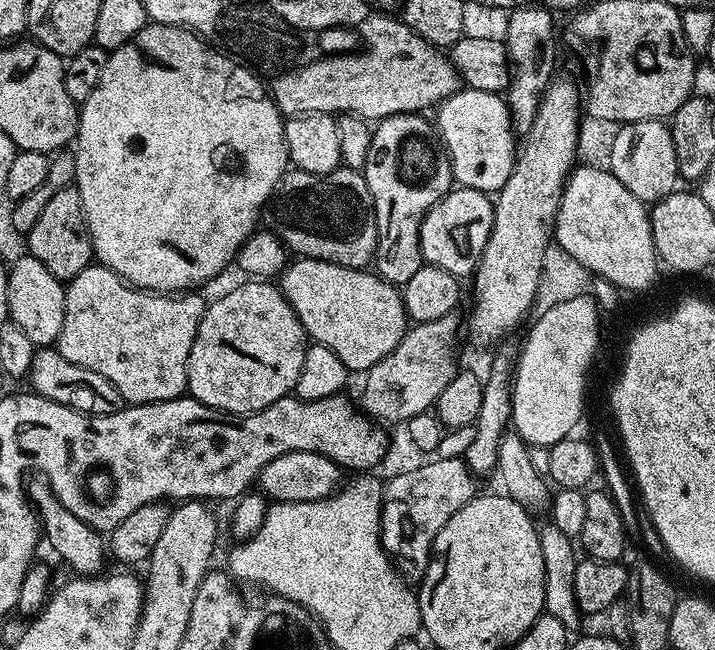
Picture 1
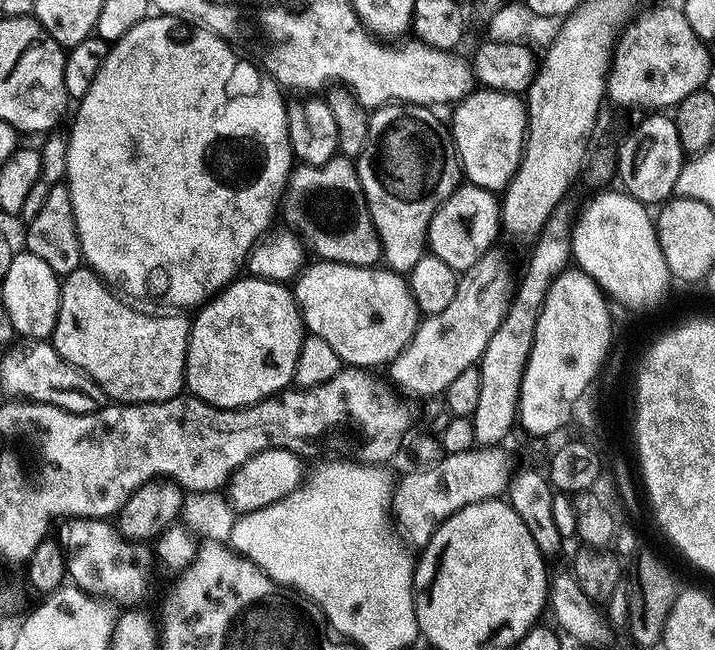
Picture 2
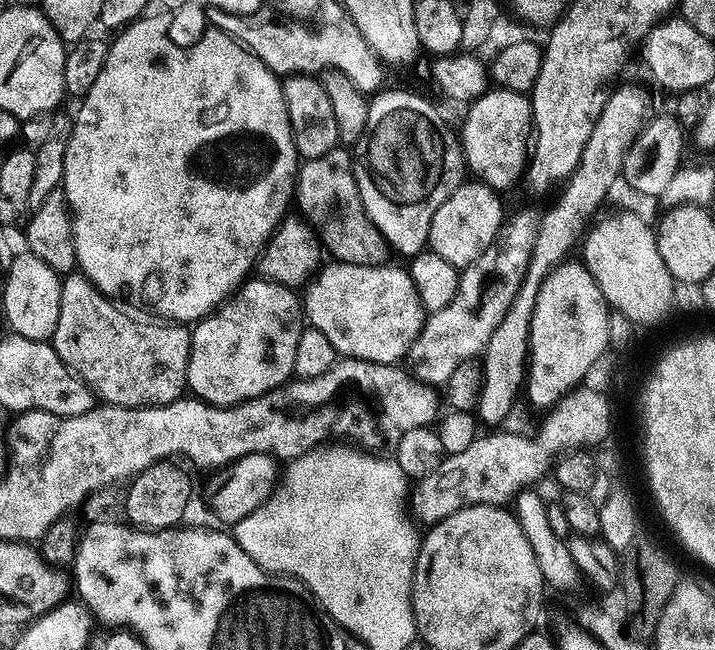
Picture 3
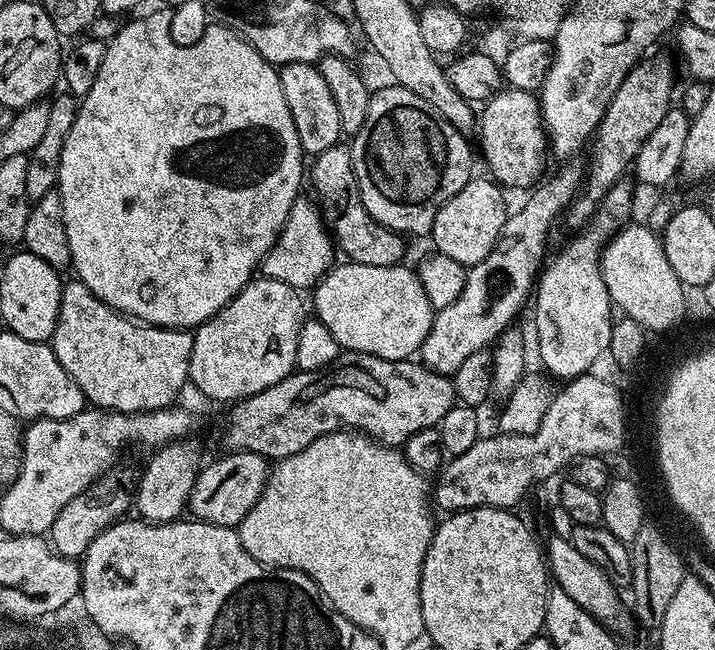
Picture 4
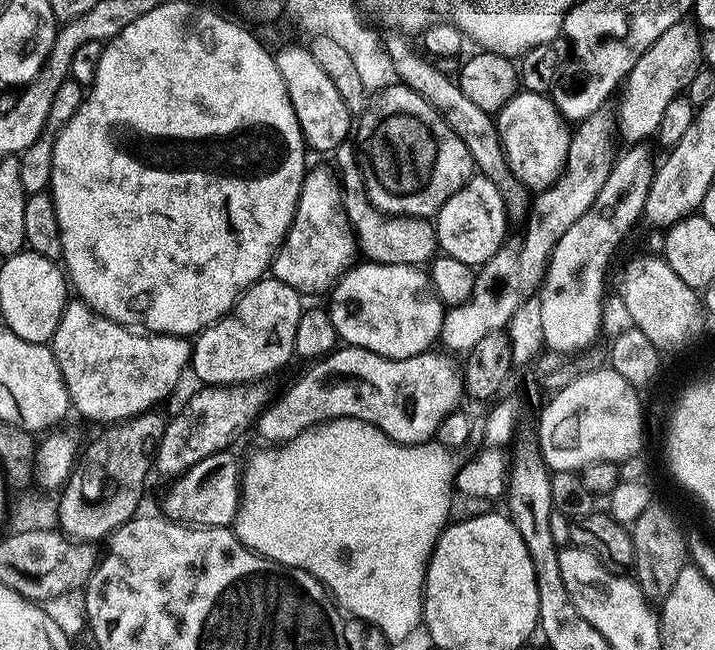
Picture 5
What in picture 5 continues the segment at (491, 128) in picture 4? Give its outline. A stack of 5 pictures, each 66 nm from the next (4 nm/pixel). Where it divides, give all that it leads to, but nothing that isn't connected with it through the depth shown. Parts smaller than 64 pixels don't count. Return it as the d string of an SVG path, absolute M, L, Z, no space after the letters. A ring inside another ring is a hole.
M517 91L495 117L500 144L504 148L510 170L529 190L551 187L561 176L567 162L570 128L555 103L548 98L543 92Z

